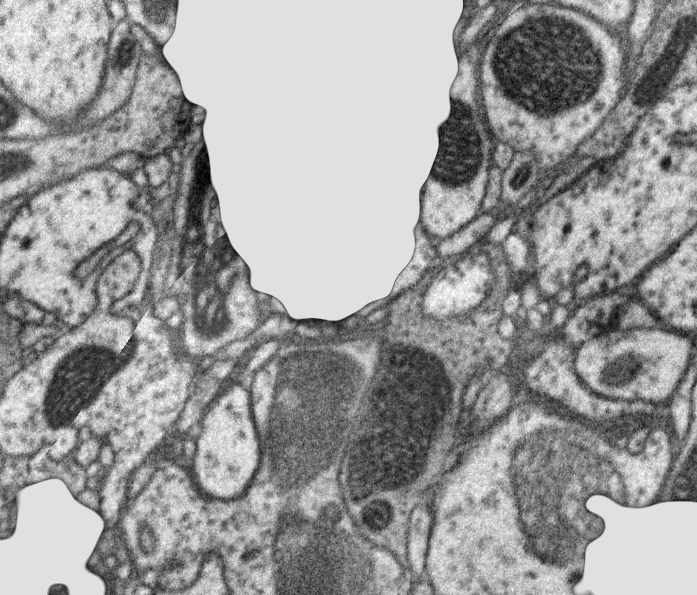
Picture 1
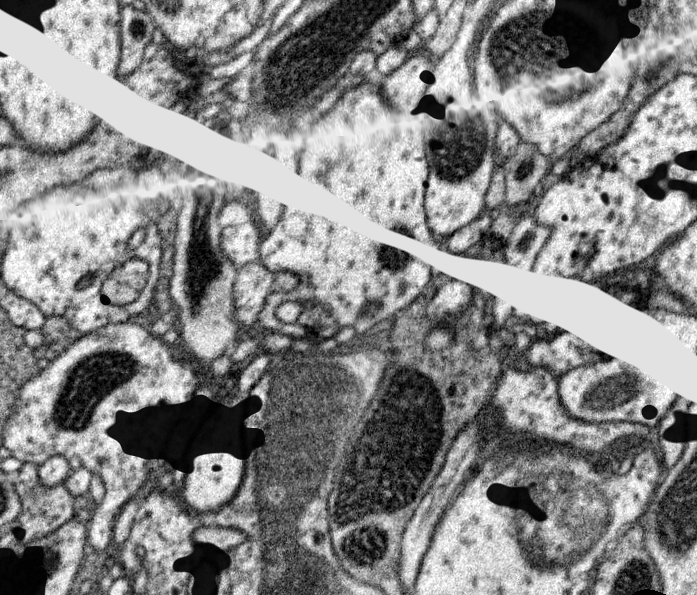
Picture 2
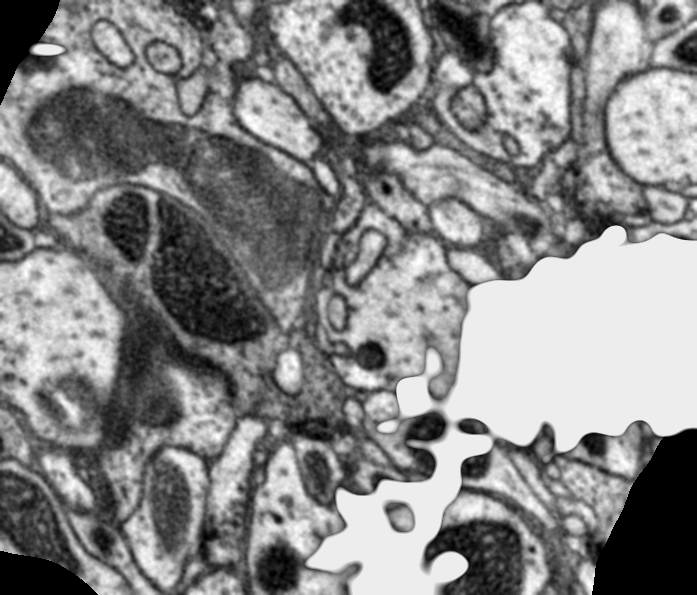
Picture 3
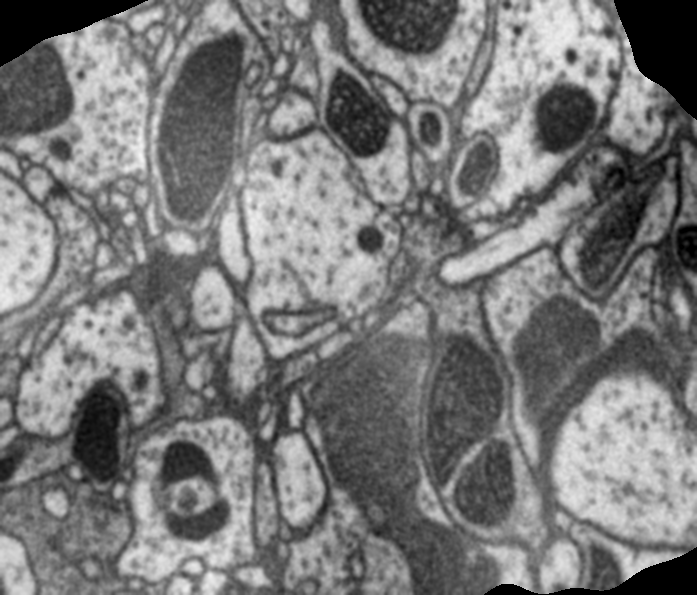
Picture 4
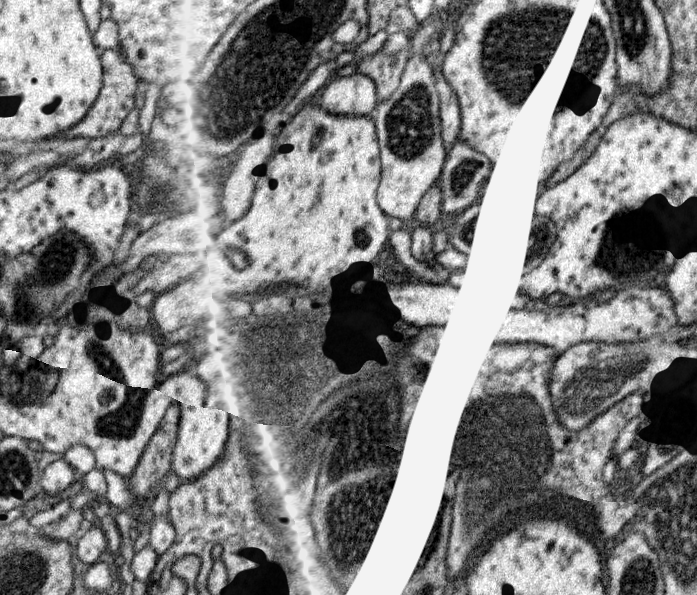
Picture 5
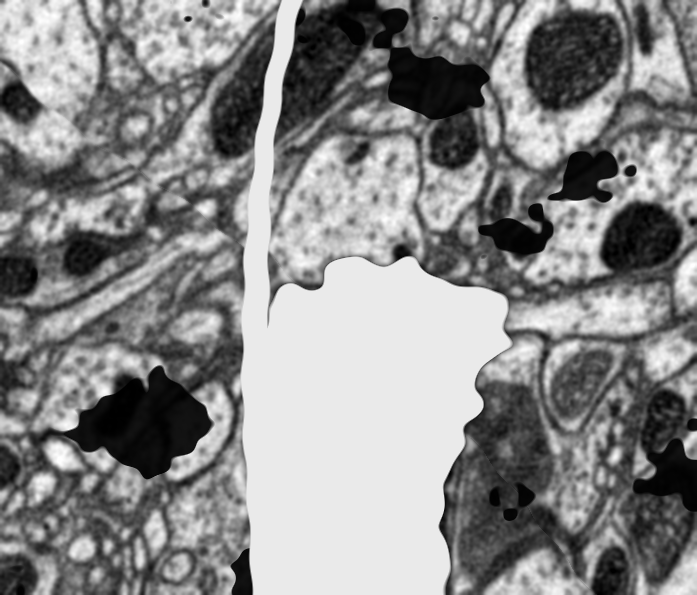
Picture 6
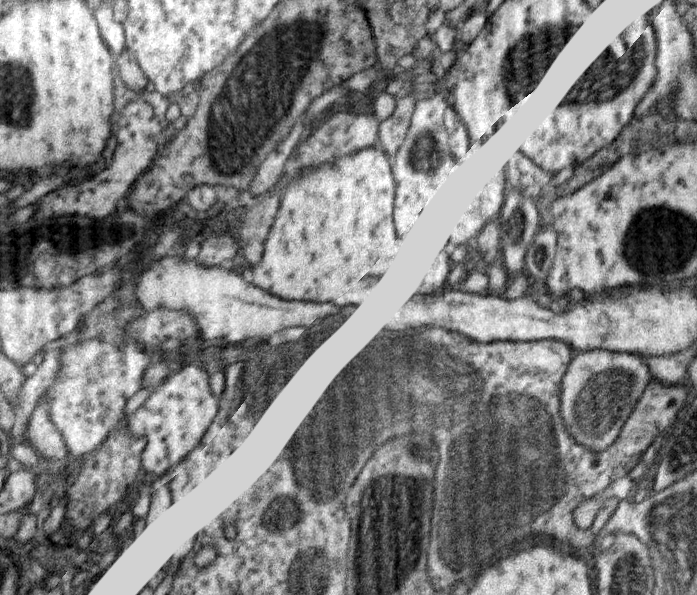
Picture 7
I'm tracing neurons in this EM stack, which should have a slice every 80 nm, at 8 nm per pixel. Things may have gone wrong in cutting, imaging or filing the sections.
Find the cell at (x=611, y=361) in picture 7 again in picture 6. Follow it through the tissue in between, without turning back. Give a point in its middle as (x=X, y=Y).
(x=572, y=375)

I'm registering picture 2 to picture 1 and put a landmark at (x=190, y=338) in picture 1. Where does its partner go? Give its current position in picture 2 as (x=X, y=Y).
(x=182, y=357)

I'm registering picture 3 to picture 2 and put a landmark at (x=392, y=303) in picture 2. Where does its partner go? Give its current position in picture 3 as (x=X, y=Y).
(x=333, y=335)

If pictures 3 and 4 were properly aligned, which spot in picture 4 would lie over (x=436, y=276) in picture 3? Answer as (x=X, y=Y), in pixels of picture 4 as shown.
(x=265, y=263)

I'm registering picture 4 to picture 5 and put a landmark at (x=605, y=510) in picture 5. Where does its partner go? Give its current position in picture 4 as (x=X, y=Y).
(x=653, y=365)

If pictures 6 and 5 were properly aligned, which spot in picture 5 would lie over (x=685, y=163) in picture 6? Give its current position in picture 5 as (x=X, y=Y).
(x=672, y=164)

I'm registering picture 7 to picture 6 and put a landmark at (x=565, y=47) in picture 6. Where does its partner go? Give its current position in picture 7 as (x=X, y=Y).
(x=537, y=61)

